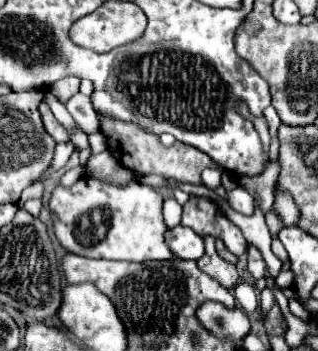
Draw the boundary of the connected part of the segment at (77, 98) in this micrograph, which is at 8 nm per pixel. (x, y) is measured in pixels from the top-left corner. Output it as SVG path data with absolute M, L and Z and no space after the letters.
M74 94L68 102L66 102L68 112L72 114L72 118L78 122L78 126L82 128L82 132L86 134L94 134L100 130L100 120L90 104L90 98L84 94Z

